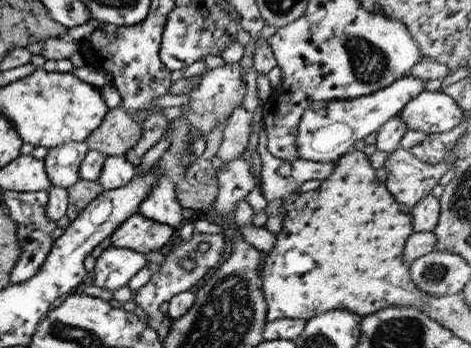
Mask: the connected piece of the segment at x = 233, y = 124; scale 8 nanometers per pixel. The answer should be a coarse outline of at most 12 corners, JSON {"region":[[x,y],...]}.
{"region":[[241,107],[224,126],[216,156],[230,162],[244,154],[253,116]]}

